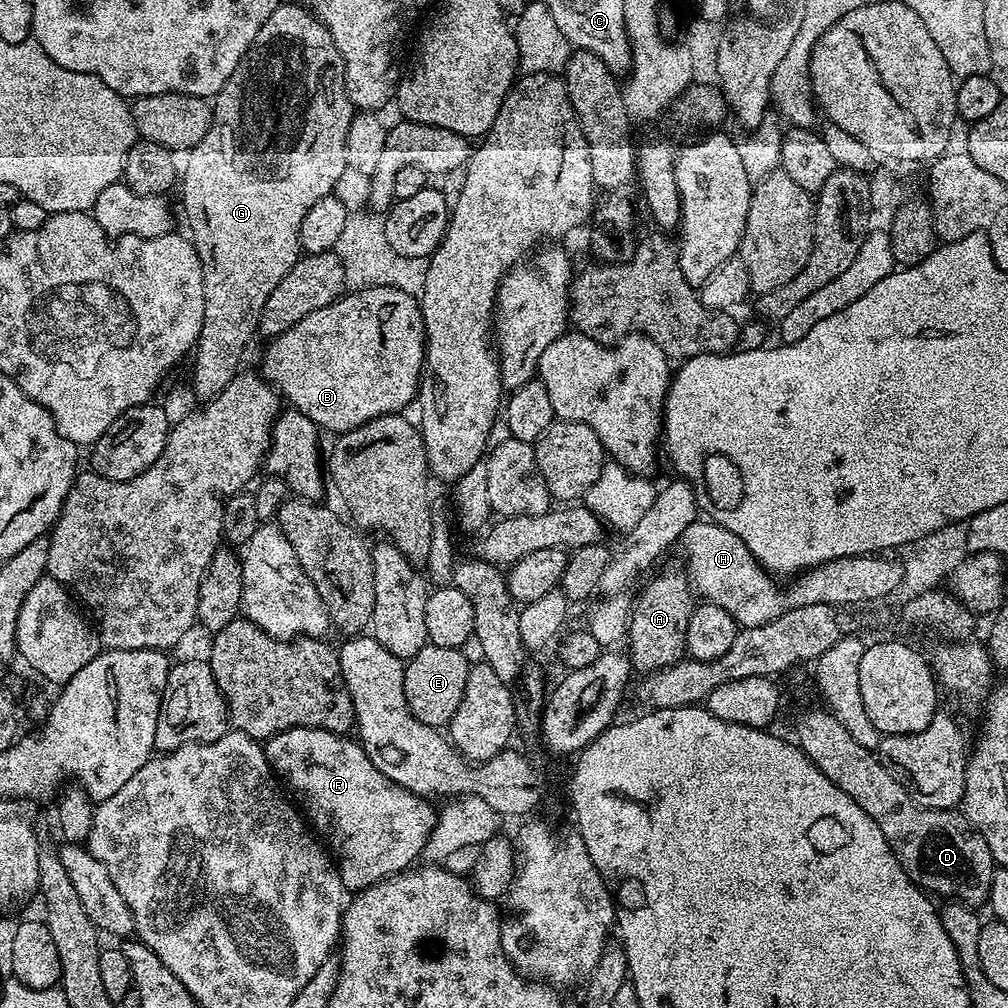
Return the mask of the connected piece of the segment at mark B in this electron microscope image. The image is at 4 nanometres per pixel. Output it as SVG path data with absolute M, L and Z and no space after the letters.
M391 284L378 286L377 288L357 288L335 300L332 304L322 306L322 310L314 310L302 318L290 330L286 330L280 336L271 337L267 341L268 349L264 352L264 361L261 362L259 371L278 389L281 397L291 407L298 409L306 418L316 423L317 428L325 433L339 434L349 432L366 422L370 422L379 416L390 416L405 411L408 403L417 399L420 391L422 373L426 367L426 335L424 332L424 318L420 309L420 301L413 293L404 292L400 288L394 288Z

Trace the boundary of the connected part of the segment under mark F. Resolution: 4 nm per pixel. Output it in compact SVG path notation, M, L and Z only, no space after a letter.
M291 728L271 736L263 750L273 773L300 795L299 803L302 808L304 803L303 811L311 827L326 841L345 889L359 890L413 867L434 830L438 812L428 805L431 803L425 797L404 789L382 774L364 752L362 744L348 739L352 738L321 728Z

